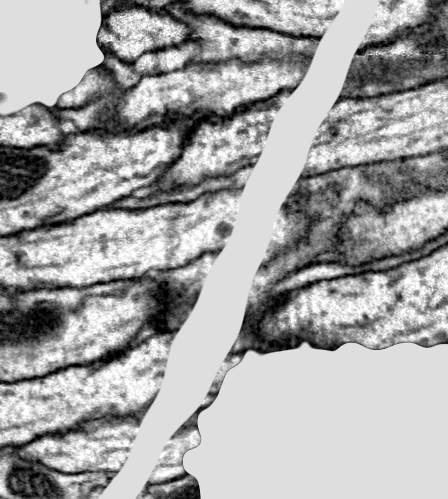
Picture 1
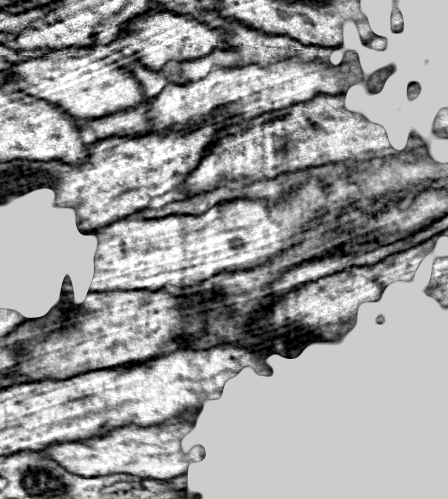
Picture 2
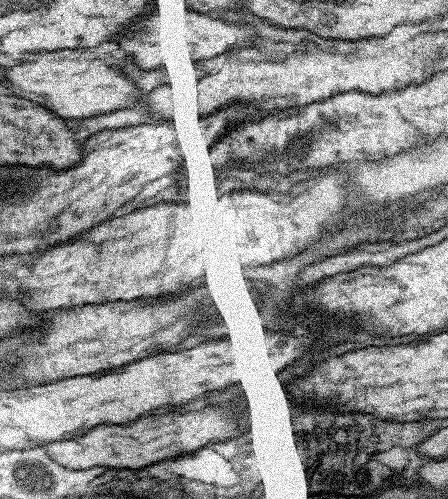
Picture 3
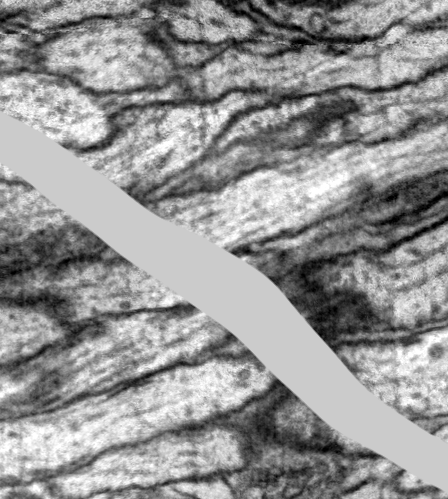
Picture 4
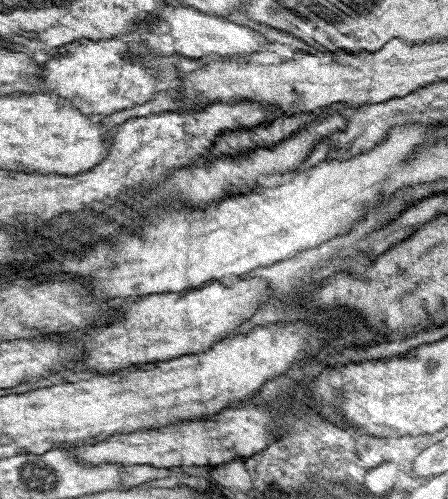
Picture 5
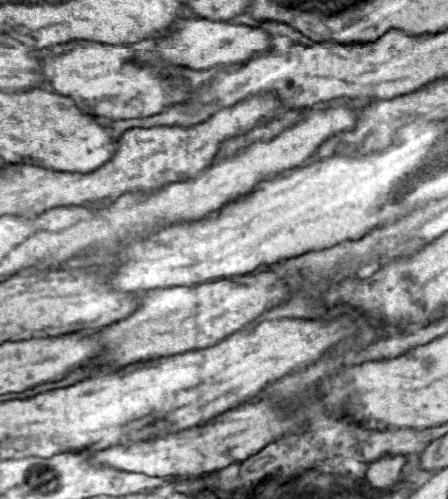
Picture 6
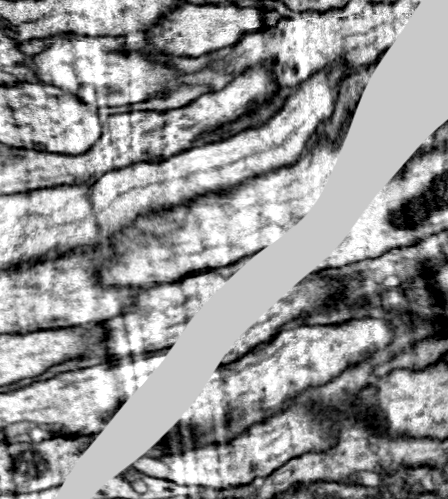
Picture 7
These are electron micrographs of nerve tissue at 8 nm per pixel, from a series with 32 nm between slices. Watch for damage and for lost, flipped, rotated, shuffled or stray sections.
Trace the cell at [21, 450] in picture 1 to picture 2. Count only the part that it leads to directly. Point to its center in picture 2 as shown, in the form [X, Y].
[147, 453]

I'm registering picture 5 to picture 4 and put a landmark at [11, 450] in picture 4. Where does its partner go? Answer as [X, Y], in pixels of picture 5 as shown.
[26, 421]

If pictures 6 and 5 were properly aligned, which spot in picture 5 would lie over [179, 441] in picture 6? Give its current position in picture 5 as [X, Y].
[185, 434]

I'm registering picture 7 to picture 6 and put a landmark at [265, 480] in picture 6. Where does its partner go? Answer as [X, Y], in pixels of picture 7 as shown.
[288, 494]

